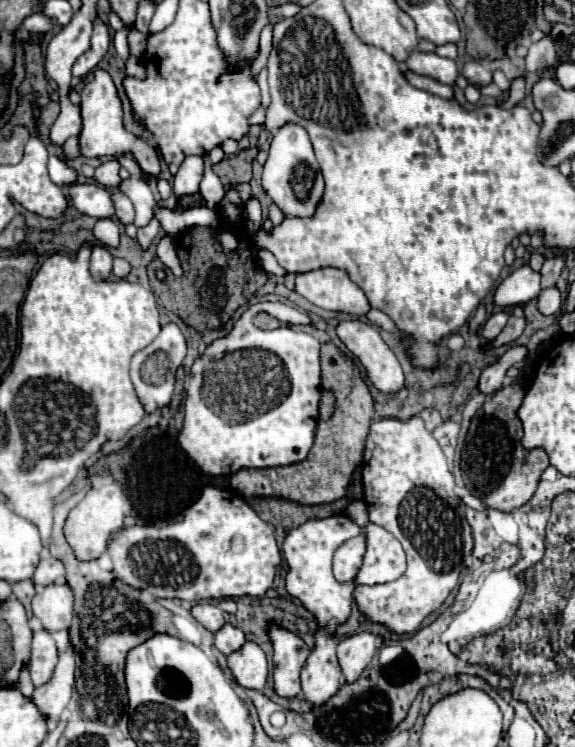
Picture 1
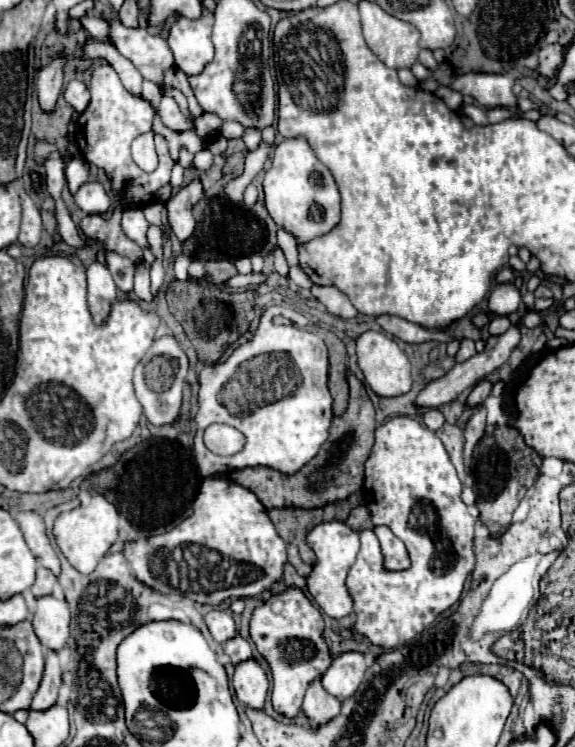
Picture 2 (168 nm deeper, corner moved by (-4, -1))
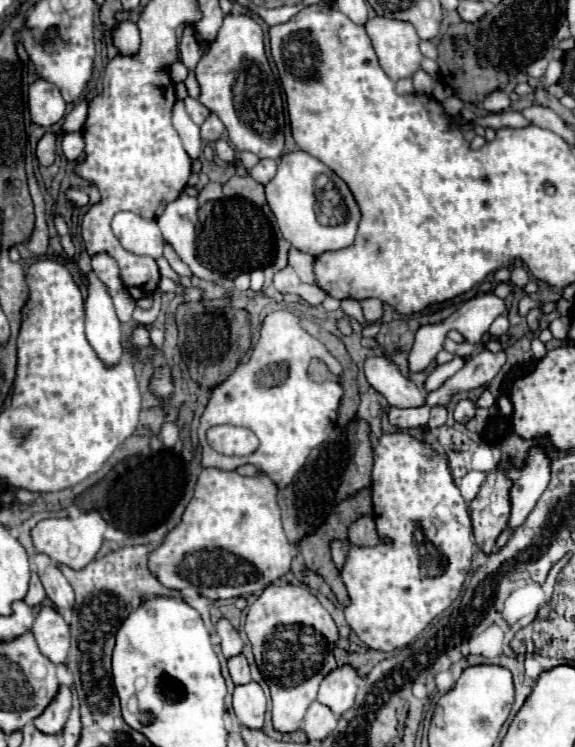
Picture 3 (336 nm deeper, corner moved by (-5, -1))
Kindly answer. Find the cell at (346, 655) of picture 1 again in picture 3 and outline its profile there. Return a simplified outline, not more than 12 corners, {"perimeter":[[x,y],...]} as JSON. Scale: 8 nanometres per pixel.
{"perimeter":[[333,670],[319,686],[317,700],[335,716],[355,702],[357,672]]}

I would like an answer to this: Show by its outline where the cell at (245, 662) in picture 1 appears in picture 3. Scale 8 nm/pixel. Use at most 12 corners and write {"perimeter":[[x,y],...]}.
{"perimeter":[[257,682],[235,686],[241,726],[261,730],[267,698]]}

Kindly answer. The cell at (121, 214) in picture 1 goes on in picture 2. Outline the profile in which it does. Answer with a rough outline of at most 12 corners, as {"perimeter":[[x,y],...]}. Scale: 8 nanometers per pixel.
{"perimeter":[[138,206],[122,214],[122,230],[138,246],[148,248],[148,222]]}

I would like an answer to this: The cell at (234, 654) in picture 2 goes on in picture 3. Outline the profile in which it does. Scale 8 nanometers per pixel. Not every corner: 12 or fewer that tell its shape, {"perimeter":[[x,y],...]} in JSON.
{"perimeter":[[243,654],[229,658],[235,686],[251,682]]}

